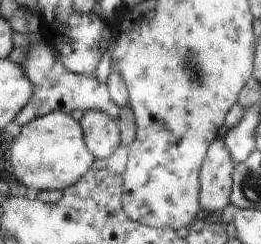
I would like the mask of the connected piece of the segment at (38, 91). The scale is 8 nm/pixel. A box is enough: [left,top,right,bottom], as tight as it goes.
[16,33,122,127]

